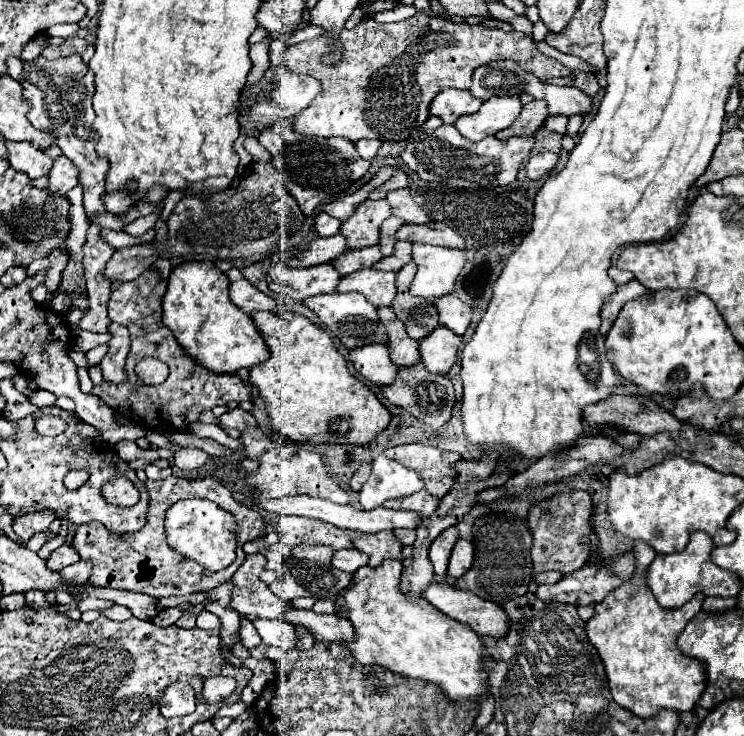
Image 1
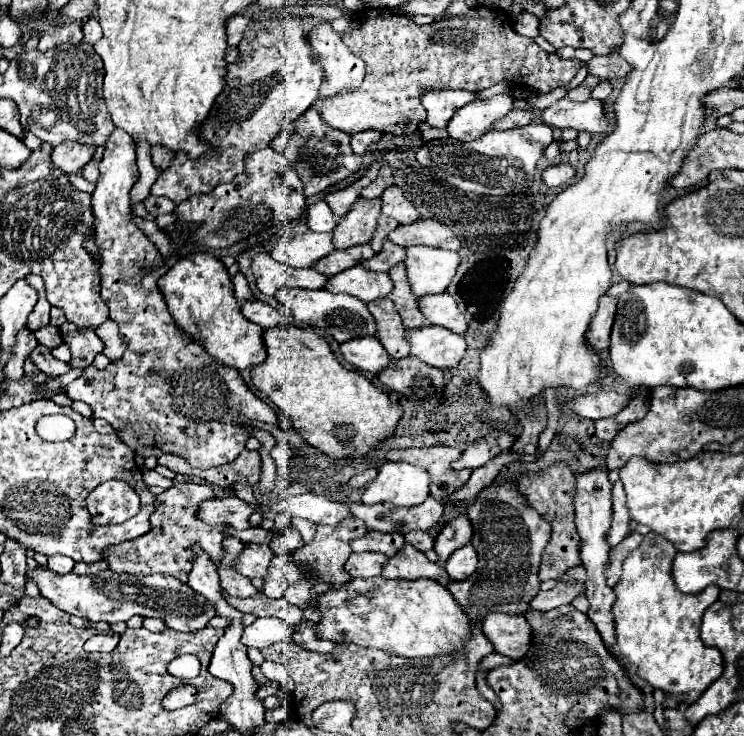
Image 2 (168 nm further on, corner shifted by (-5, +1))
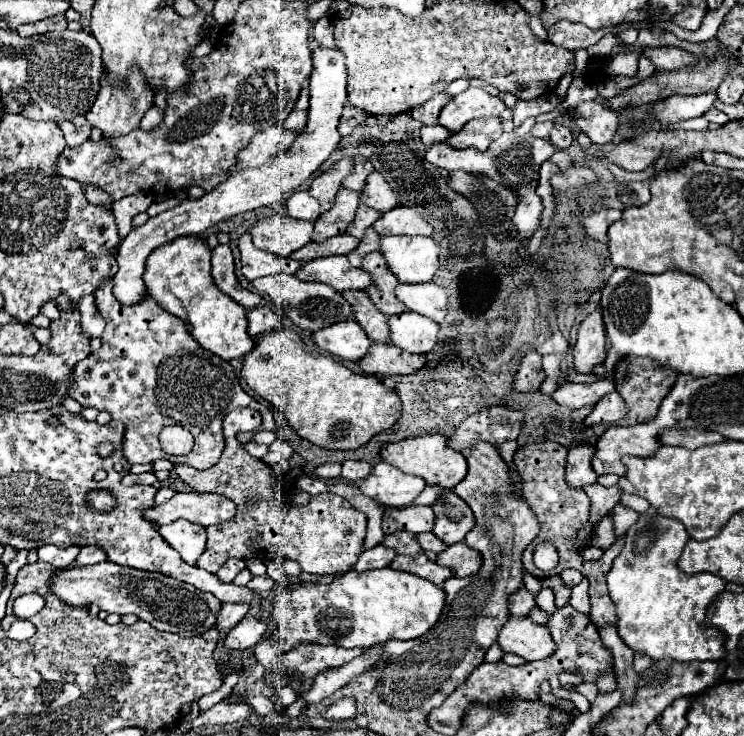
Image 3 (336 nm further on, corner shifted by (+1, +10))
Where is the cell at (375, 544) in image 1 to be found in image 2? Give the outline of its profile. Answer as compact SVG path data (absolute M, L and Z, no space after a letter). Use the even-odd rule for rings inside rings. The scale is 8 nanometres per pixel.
M404 544L404 550L400 550L400 554L394 554L392 558L384 562L382 576L384 578L410 578L410 580L430 578L442 586L450 582L446 570L438 566L436 562L430 562L424 556L424 552L416 550L412 544Z

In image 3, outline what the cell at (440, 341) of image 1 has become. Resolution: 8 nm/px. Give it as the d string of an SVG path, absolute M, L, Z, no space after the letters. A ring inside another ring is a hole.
M412 311L392 315L388 327L392 343L408 353L428 353L436 345L440 331L438 323Z

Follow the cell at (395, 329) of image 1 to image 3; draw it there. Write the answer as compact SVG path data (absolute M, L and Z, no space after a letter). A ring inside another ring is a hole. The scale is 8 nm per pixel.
M342 291L342 297L350 303L354 309L356 323L366 331L366 335L372 341L378 343L390 343L390 331L388 331L388 317L380 313L370 297L362 291Z

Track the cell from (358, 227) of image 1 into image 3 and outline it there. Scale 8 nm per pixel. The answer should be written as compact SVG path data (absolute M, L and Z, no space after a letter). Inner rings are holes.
M340 189L330 211L324 211L318 221L314 221L312 241L322 243L334 235L346 233L346 227L354 221L356 209L360 205L360 193L352 189Z

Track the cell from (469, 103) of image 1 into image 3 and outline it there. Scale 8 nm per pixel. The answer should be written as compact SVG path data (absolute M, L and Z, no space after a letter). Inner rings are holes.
M436 93L434 97L430 97L424 105L418 105L410 111L410 115L420 121L422 125L436 125L438 123L438 115L440 115L440 109L450 101L448 95L444 93Z

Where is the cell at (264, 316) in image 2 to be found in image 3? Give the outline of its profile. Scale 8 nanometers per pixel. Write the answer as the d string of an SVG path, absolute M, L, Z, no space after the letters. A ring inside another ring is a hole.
M260 305L260 307L256 307L254 311L248 313L248 335L252 339L260 337L262 333L272 331L276 325L278 325L278 317L266 305Z

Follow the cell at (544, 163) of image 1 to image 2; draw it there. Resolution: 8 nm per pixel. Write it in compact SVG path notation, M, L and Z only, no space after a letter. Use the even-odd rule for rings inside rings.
M550 164L548 168L544 168L542 172L542 180L546 186L556 188L556 186L564 186L574 178L574 168L570 164Z

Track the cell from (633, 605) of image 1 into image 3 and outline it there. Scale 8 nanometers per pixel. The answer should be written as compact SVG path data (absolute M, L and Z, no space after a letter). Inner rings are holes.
M640 515L638 521L628 529L626 533L626 545L618 559L614 559L614 565L608 573L608 595L616 603L618 609L618 633L624 639L624 643L634 651L644 651L654 661L658 659L676 659L676 661L718 661L724 659L726 649L722 649L724 633L710 627L706 629L702 625L706 617L706 607L710 601L724 591L726 581L722 581L716 575L688 575L678 569L680 553L686 545L690 535L686 533L684 525L678 519L668 519L662 515ZM640 539L654 539L650 547L640 549Z

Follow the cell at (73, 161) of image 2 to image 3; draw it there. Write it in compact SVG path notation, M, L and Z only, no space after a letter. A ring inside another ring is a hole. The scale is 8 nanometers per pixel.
M78 115L70 121L58 121L58 127L62 129L64 139L70 147L76 147L82 141L86 141L90 137L90 129L92 129L92 125L88 123L88 119L84 115Z

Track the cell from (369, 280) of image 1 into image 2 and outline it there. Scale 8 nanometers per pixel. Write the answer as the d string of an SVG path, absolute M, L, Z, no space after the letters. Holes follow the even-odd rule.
M354 266L332 276L324 290L328 292L344 292L356 296L364 302L372 302L376 298L384 298L392 292L392 278L388 272L370 272L364 266Z

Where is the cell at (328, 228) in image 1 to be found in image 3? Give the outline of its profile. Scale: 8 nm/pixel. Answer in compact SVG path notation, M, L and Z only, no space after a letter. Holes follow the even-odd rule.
M296 191L290 195L286 203L286 213L296 219L306 219L306 221L316 221L320 215L320 205L318 201L308 193L308 191Z

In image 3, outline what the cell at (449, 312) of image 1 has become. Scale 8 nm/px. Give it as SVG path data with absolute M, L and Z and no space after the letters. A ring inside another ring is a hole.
M400 283L394 293L406 305L408 311L426 315L436 323L444 321L448 297L446 291L436 283L416 283L416 285Z

